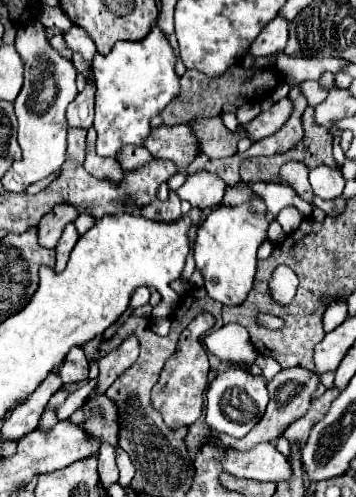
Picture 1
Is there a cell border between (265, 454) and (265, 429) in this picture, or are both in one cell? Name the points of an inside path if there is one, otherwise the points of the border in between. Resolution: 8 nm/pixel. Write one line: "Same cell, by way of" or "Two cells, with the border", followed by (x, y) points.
Two cells, with the border (222, 446), (232, 447), (233, 449), (238, 449), (239, 451), (250, 451), (251, 449), (253, 449), (253, 447), (259, 445), (259, 443), (273, 443)

